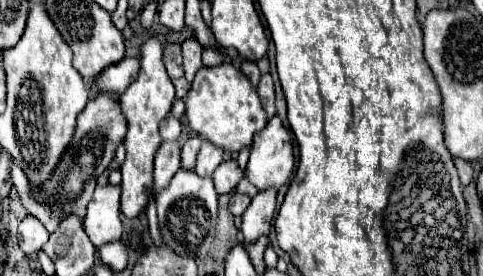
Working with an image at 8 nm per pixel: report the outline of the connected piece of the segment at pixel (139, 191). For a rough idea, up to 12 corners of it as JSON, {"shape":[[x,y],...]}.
{"shape":[[162,42],[140,46],[140,74],[120,96],[122,212],[136,218],[152,190],[158,124],[176,98]]}

